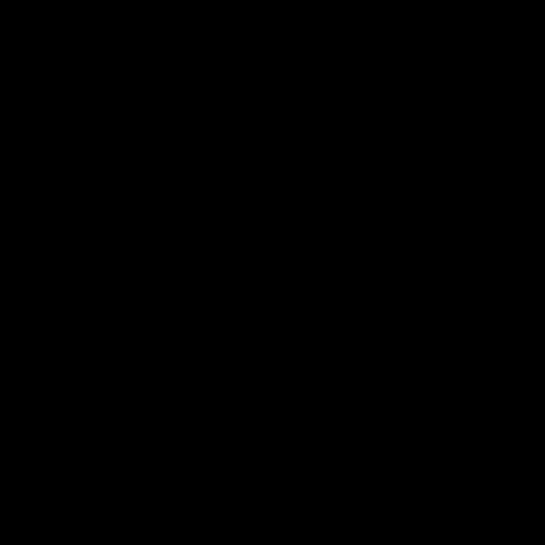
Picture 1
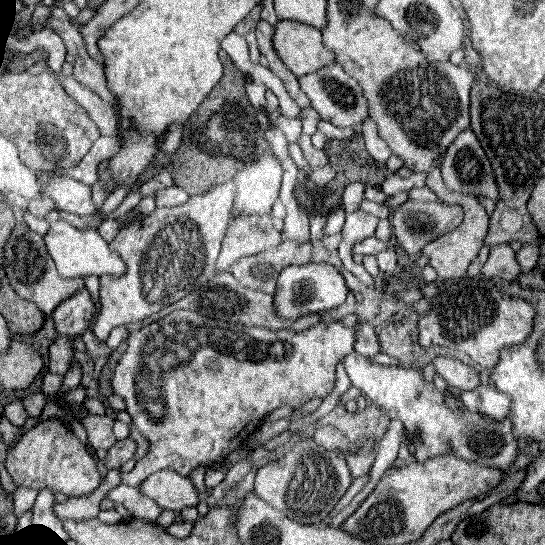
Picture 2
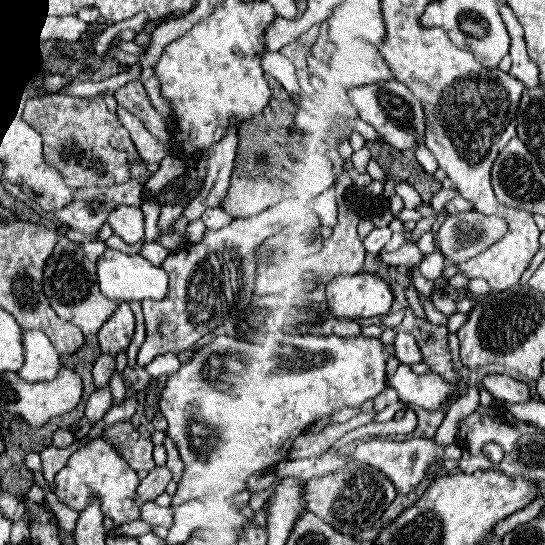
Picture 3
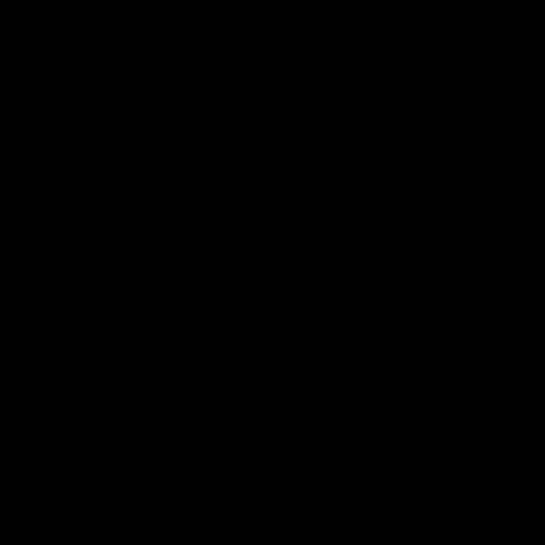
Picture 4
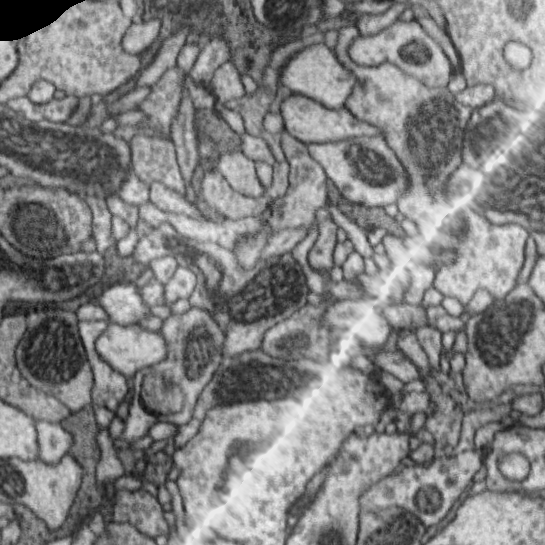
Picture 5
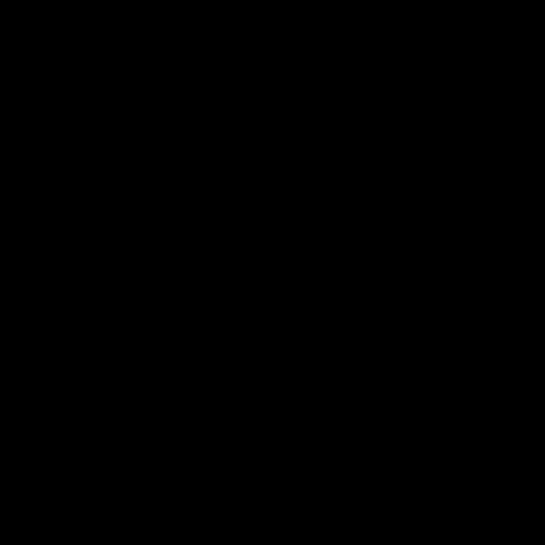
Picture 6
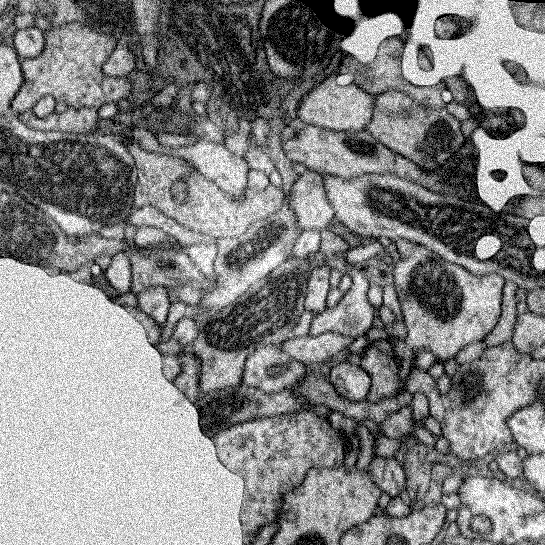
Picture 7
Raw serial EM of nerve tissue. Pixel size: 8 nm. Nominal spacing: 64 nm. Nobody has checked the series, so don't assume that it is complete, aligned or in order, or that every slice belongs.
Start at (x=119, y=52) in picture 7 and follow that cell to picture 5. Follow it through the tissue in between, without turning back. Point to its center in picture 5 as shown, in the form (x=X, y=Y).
(x=139, y=38)

